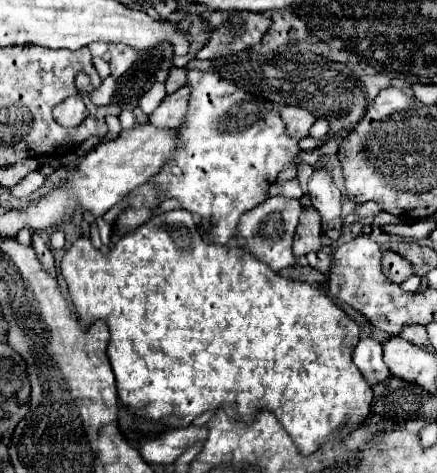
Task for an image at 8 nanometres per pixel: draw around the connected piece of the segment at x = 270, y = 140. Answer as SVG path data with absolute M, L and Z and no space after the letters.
M187 71L187 83L193 91L187 119L183 127L179 127L181 141L177 155L171 163L165 163L159 177L153 177L127 195L129 209L115 221L113 241L151 219L157 197L165 195L179 199L183 209L199 215L205 223L215 221L215 225L207 229L207 235L213 243L225 245L237 235L239 217L263 203L275 177L303 153L299 139L291 137L285 129L279 105L239 89L219 73Z

